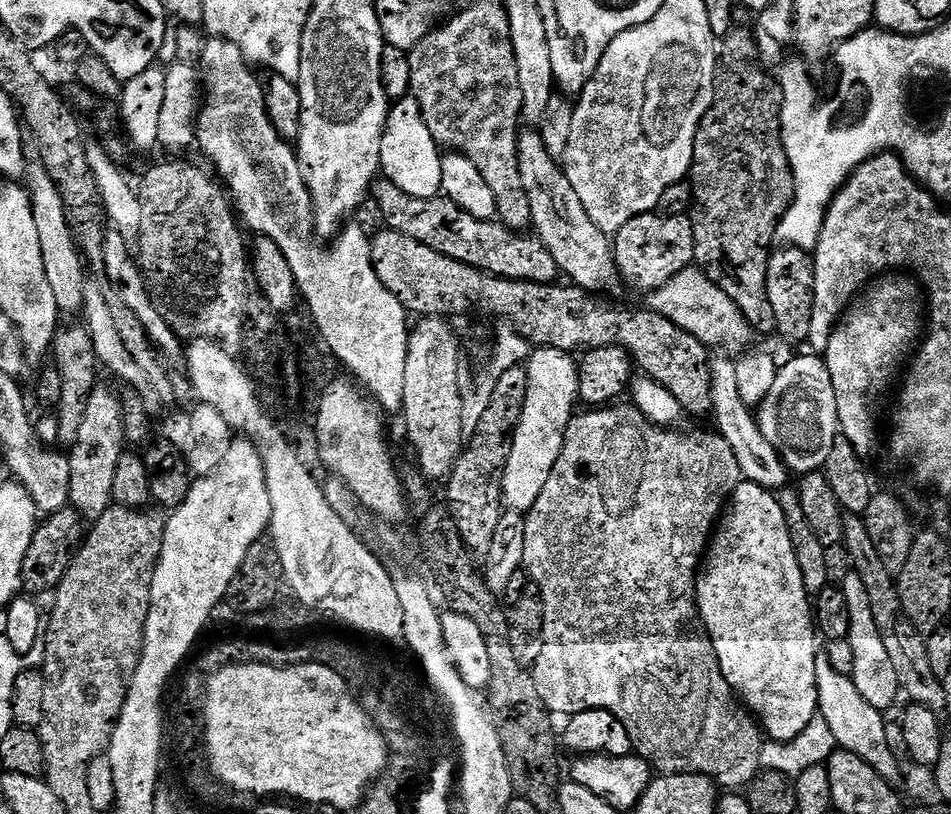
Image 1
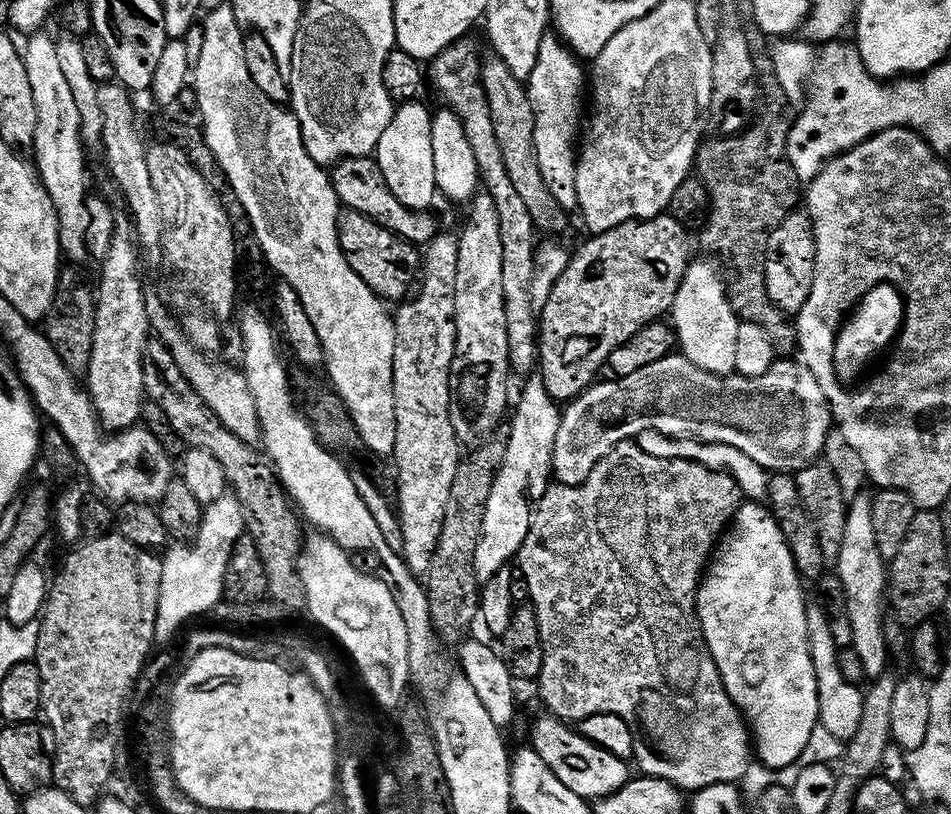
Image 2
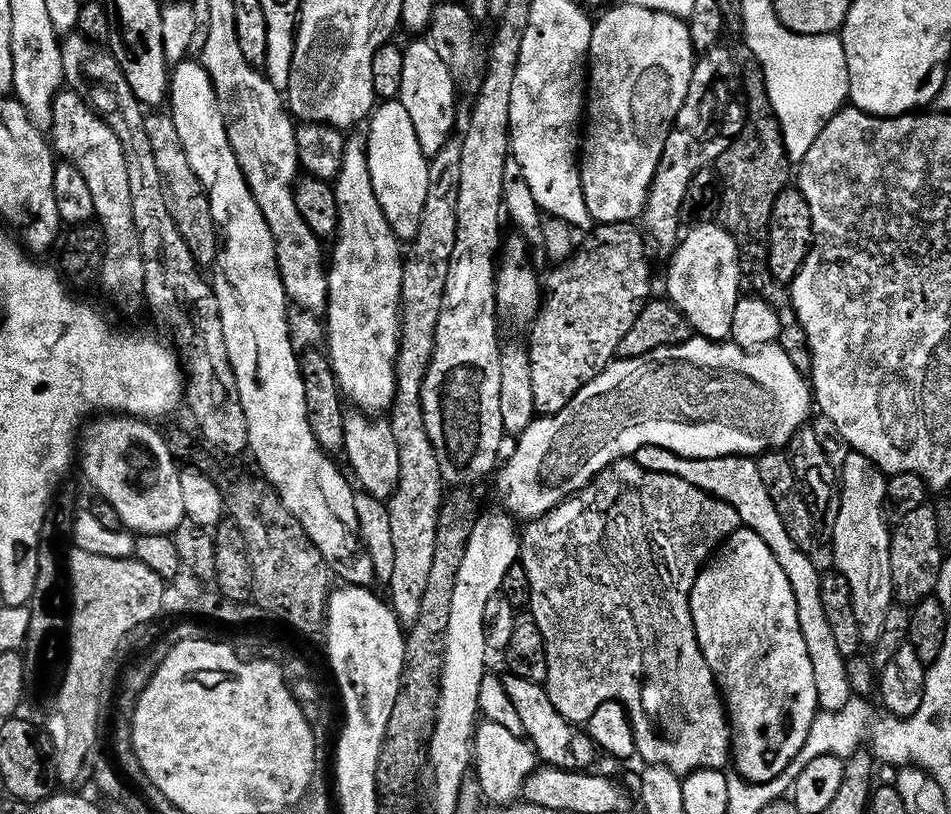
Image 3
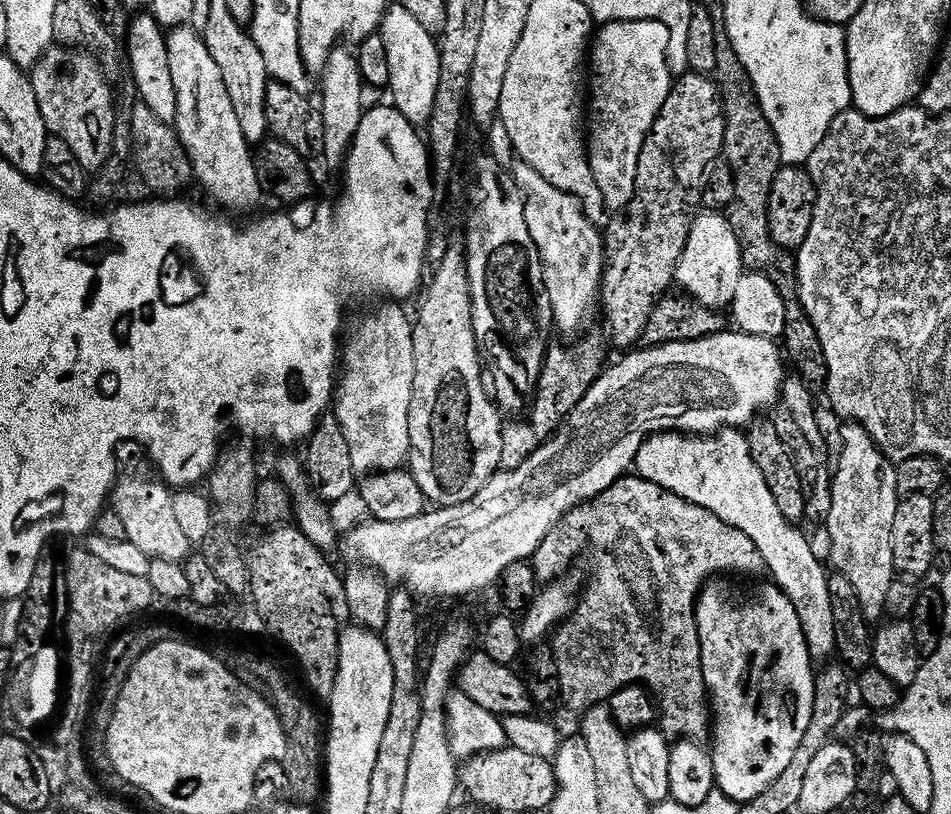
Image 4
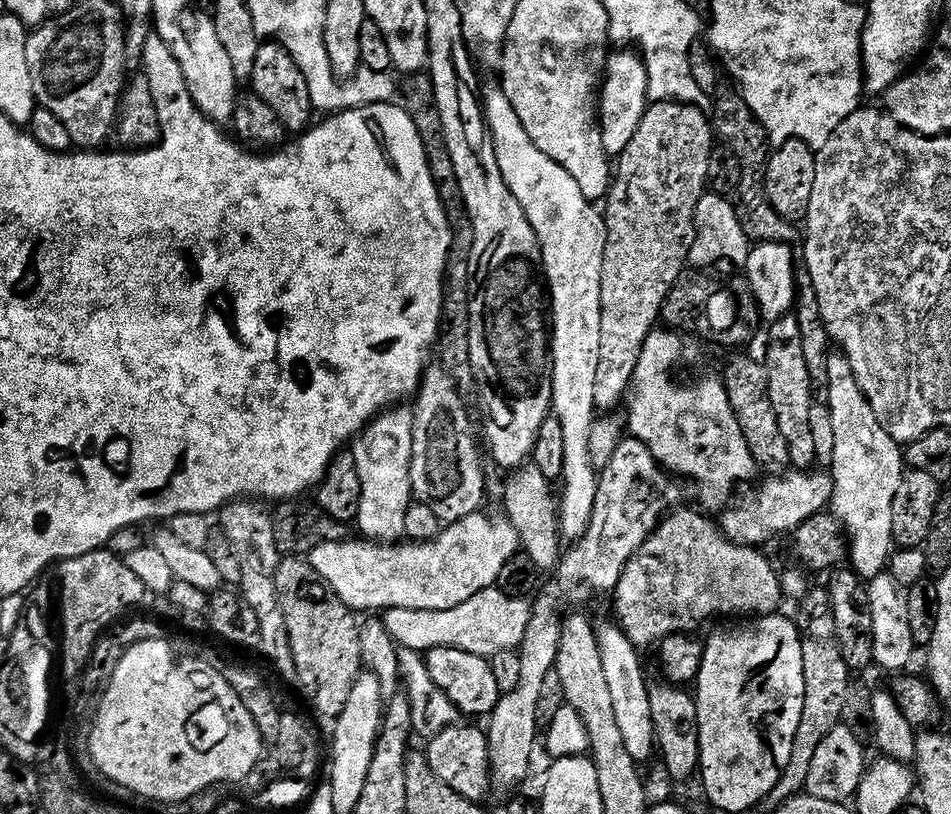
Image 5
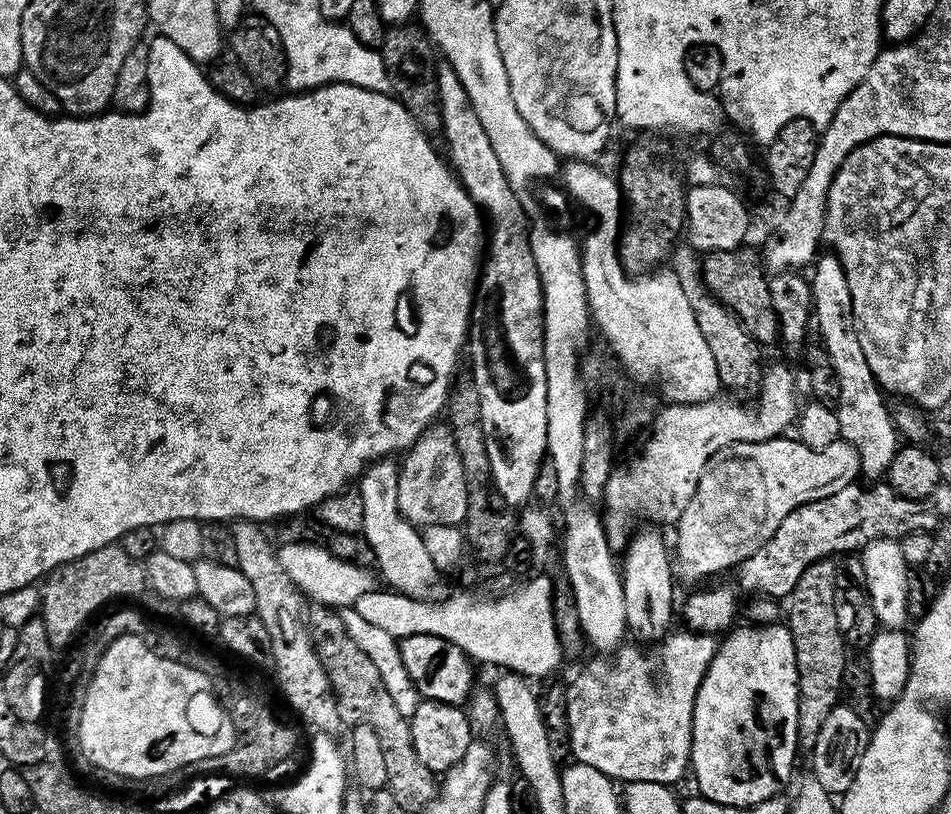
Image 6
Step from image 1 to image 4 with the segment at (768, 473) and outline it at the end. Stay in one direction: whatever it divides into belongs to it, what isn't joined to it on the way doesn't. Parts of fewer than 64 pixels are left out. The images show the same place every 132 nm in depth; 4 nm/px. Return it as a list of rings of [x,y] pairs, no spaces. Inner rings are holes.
[[[697,215],[692,221],[688,241],[676,267],[675,283],[681,284],[684,287],[681,289],[702,306],[724,310],[734,302],[738,282],[744,277],[746,269],[742,262],[738,238],[734,238],[734,230],[728,224],[727,215],[703,215]]]

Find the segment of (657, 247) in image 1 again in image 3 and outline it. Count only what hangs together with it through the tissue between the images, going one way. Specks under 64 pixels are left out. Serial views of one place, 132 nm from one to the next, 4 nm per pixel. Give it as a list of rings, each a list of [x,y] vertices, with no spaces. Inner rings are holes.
[[[632,222],[597,227],[585,239],[589,240],[577,247],[575,256],[557,267],[560,269],[546,280],[546,295],[540,305],[540,313],[536,316],[536,323],[530,329],[532,341],[526,344],[530,354],[530,374],[534,378],[534,406],[540,416],[553,416],[561,412],[576,393],[608,369],[609,364],[617,359],[618,342],[626,338],[638,314],[642,314],[648,301],[653,299],[649,245],[645,233],[636,227]]]

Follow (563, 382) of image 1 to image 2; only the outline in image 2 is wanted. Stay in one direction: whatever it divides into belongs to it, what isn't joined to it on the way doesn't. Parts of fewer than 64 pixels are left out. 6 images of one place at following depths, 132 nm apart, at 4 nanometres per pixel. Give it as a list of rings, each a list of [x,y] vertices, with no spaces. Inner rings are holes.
[[[539,374],[529,375],[527,380],[528,385],[520,396],[520,405],[517,406],[516,413],[515,408],[511,413],[512,433],[507,433],[506,436],[506,458],[500,471],[496,473],[496,481],[486,502],[482,534],[478,538],[478,548],[472,563],[477,581],[480,582],[494,578],[494,574],[509,567],[519,557],[520,547],[526,542],[526,534],[532,525],[534,505],[547,494],[550,487],[552,451],[562,408],[550,398],[544,379]]]

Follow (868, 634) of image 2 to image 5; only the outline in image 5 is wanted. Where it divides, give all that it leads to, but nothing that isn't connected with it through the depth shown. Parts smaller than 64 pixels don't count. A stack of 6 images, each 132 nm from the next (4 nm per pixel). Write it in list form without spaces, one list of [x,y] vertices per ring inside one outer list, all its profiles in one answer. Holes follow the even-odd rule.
[[[832,354],[828,358],[828,383],[826,385],[828,391],[828,399],[826,405],[829,411],[832,412],[834,424],[834,462],[830,469],[832,477],[832,503],[830,505],[831,515],[835,516],[840,521],[846,537],[846,556],[850,561],[850,567],[853,572],[860,575],[860,579],[865,582],[871,582],[876,576],[885,575],[886,569],[892,560],[894,553],[894,541],[892,539],[892,531],[894,530],[894,494],[898,494],[898,486],[902,482],[906,471],[906,456],[902,451],[901,445],[897,444],[894,438],[890,438],[890,434],[886,434],[886,430],[882,426],[882,422],[878,422],[878,414],[874,414],[874,410],[870,406],[870,402],[866,398],[866,394],[862,394],[862,390],[858,386],[858,382],[853,378],[850,370],[850,362],[842,354]]]

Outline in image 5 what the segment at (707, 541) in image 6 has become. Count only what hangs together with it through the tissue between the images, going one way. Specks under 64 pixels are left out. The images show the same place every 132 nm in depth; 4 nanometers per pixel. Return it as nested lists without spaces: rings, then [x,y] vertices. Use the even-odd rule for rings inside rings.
[[[789,470],[768,478],[761,488],[751,488],[740,501],[737,499],[723,509],[721,516],[724,517],[718,520],[724,535],[735,544],[764,546],[767,540],[782,532],[795,533],[809,518],[821,515],[832,503],[832,477],[820,470]]]

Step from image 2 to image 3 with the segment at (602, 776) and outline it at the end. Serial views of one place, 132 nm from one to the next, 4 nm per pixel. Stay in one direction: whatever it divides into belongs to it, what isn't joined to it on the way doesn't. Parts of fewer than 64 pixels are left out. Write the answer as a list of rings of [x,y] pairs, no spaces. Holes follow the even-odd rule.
[[[511,674],[503,677],[506,694],[510,694],[510,702],[522,717],[524,736],[535,749],[537,757],[547,767],[561,768],[567,772],[589,771],[598,757],[596,743],[589,738],[587,731],[579,724],[571,724],[558,710],[554,710],[554,702],[550,702],[550,694],[547,687],[534,682],[526,682],[526,678],[518,678]]]

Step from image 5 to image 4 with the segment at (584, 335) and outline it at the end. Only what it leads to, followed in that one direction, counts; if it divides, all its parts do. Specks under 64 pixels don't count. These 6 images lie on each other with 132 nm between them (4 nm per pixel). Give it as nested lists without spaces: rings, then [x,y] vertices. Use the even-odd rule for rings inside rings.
[[[516,162],[510,171],[524,199],[530,238],[534,238],[534,246],[538,246],[542,258],[546,294],[550,294],[555,327],[572,336],[587,322],[592,307],[595,304],[597,307],[606,267],[605,237],[601,229],[586,218],[580,203],[556,186],[550,186],[538,170],[529,164]]]

